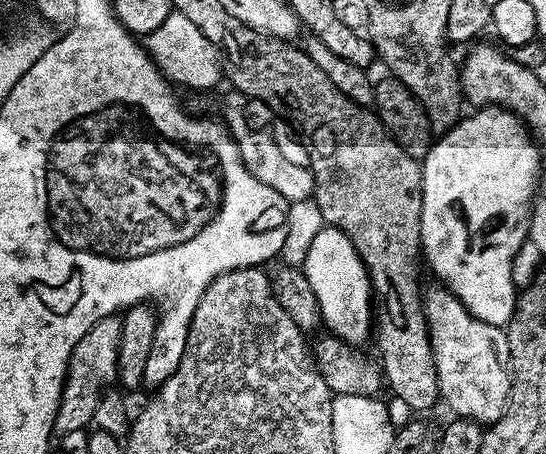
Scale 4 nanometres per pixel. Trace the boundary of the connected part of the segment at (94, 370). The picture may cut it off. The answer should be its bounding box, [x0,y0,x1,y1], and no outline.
[54,316,122,434]

